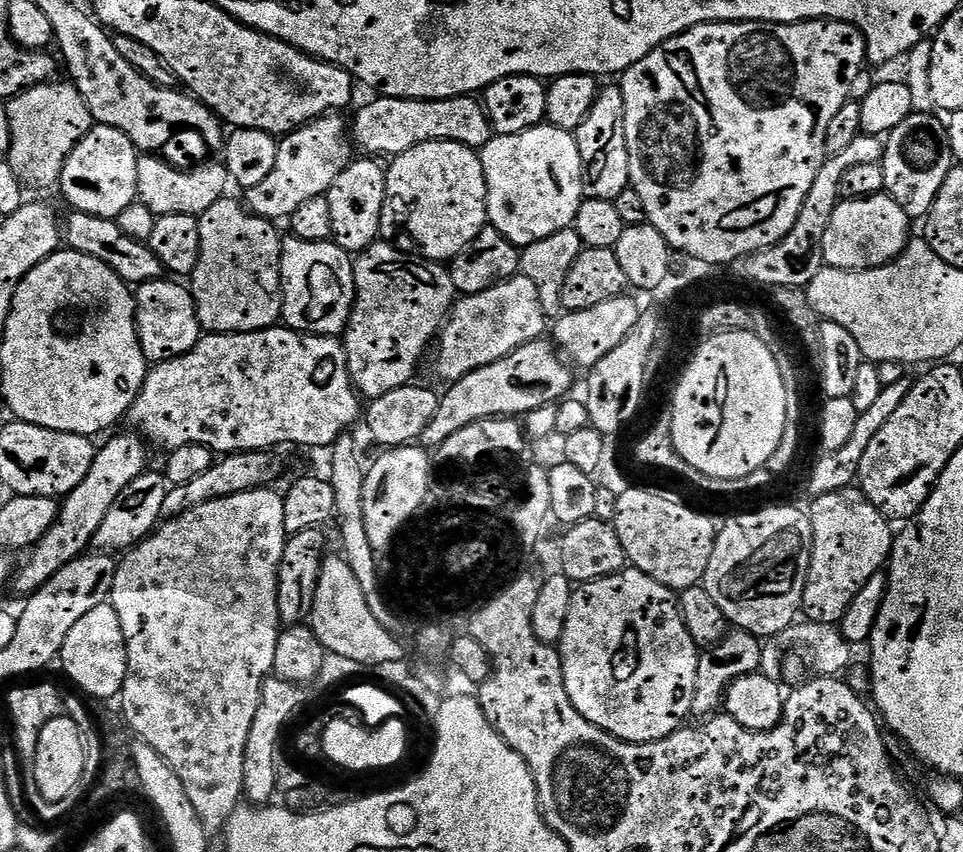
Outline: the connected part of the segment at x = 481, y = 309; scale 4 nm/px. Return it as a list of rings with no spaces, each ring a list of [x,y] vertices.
[[[512,282],[495,284],[490,290],[482,290],[482,294],[460,296],[457,304],[455,301],[451,305],[447,323],[438,333],[440,353],[436,356],[436,372],[444,382],[461,380],[482,366],[490,366],[490,362],[506,358],[506,354],[518,346],[541,335],[539,326],[532,321],[532,312],[528,309],[523,290],[508,283]]]

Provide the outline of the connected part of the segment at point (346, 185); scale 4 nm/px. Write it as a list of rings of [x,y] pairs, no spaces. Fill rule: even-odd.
[[[356,158],[348,165],[348,169],[329,186],[326,201],[329,206],[331,239],[344,252],[359,254],[365,248],[377,243],[376,236],[382,231],[380,215],[384,209],[384,178],[383,167],[379,168],[372,158]]]

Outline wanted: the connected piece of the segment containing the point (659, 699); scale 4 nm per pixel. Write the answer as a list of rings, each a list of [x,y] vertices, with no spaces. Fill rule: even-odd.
[[[625,566],[618,572],[611,572],[609,576],[599,576],[597,580],[589,580],[581,583],[580,588],[571,593],[570,604],[566,610],[564,629],[558,641],[560,653],[560,673],[564,679],[564,690],[572,703],[574,710],[582,718],[604,732],[609,732],[615,740],[624,740],[627,744],[645,744],[661,740],[676,731],[689,719],[692,711],[692,699],[694,698],[694,678],[696,677],[695,663],[698,659],[698,646],[690,638],[690,634],[684,629],[684,619],[680,616],[678,596],[671,588],[667,588],[662,582],[647,576],[645,572],[631,566]]]

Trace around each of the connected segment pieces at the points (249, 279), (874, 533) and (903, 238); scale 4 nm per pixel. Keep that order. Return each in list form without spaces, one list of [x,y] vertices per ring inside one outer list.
[[[243,211],[230,213],[224,224],[204,222],[200,225],[200,257],[190,277],[190,291],[201,329],[208,334],[259,332],[261,328],[273,327],[281,319],[277,297],[275,300],[272,296],[264,296],[264,287],[268,284],[268,276],[264,272],[275,273],[280,266],[282,240],[276,237],[277,225],[251,211]]]
[[[856,486],[827,492],[811,502],[808,524],[812,527],[812,553],[808,556],[808,577],[802,580],[802,612],[816,624],[839,625],[858,590],[887,565],[894,528],[889,517],[882,515]]]
[[[887,194],[867,196],[861,200],[841,199],[833,209],[828,219],[828,224],[822,229],[820,244],[818,240],[818,252],[824,255],[823,263],[829,268],[841,268],[847,272],[860,272],[863,268],[881,268],[884,264],[890,264],[897,256],[907,249],[910,243],[908,237],[908,216],[905,205],[899,204]]]

